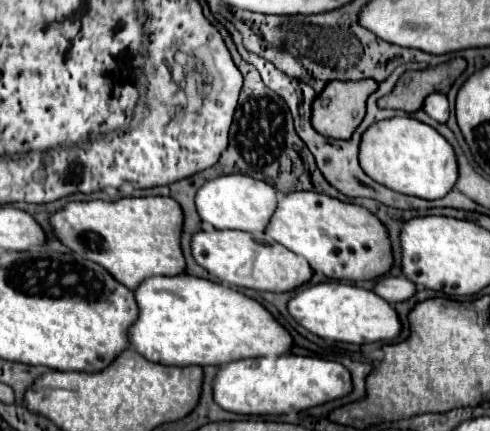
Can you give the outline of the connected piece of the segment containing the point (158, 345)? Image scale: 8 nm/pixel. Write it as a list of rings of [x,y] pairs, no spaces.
[[[154,276],[144,280],[134,296],[140,316],[130,328],[132,348],[158,364],[222,366],[242,358],[282,356],[294,346],[290,332],[260,302],[204,278]]]

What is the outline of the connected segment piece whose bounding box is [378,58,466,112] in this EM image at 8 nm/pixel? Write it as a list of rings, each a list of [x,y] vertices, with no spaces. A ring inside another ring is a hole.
[[[452,58],[434,68],[404,72],[396,82],[396,86],[392,88],[392,92],[378,100],[378,106],[416,112],[428,94],[432,92],[446,94],[452,82],[464,72],[464,68],[466,68],[464,58]]]

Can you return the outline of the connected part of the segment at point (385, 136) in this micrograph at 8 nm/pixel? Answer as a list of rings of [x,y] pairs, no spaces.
[[[396,116],[372,124],[362,136],[358,156],[360,166],[368,172],[368,176],[372,176],[372,180],[378,180],[378,184],[408,196],[426,200],[444,198],[458,180],[458,166],[452,146],[432,126],[410,116]]]

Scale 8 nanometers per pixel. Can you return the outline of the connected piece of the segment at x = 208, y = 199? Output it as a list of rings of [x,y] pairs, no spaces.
[[[228,174],[208,180],[196,194],[196,208],[202,222],[214,228],[230,228],[244,232],[264,232],[274,210],[278,206],[278,190],[262,180],[254,180],[244,174]]]

